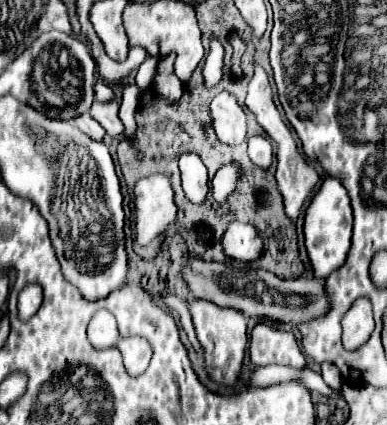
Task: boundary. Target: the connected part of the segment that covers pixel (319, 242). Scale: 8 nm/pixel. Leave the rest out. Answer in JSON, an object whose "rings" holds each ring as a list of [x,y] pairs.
{"rings":[[[325,178],[319,192],[311,198],[311,204],[305,210],[305,224],[303,224],[305,248],[315,278],[327,278],[335,268],[343,264],[351,246],[351,228],[353,228],[353,212],[347,190],[337,178]]]}

